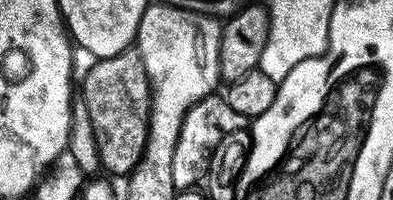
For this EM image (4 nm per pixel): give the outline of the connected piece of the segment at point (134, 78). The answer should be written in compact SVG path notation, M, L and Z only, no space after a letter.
M129 47L113 57L99 58L94 67L90 67L82 89L82 99L90 111L90 123L98 143L101 166L112 173L131 174L144 156L152 96L152 87L148 84L146 67L139 52Z

